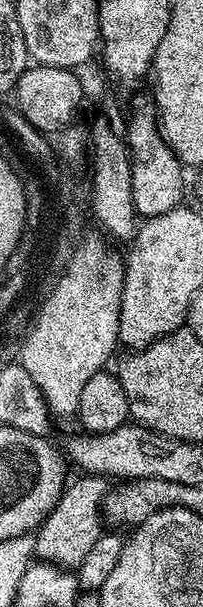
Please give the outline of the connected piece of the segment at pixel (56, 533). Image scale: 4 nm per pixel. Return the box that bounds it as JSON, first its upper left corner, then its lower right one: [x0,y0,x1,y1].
[35,476,111,568]

